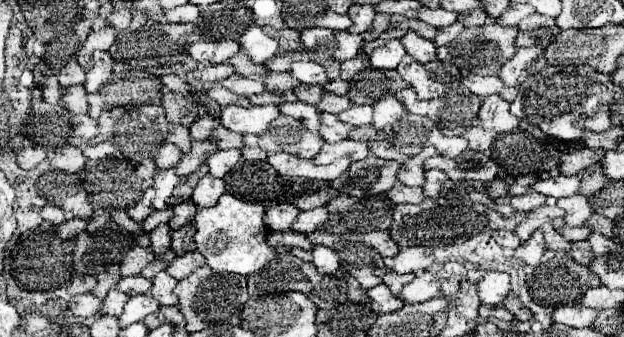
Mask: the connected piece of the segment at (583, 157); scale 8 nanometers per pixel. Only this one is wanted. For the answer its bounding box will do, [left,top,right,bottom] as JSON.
[558,148,604,176]

